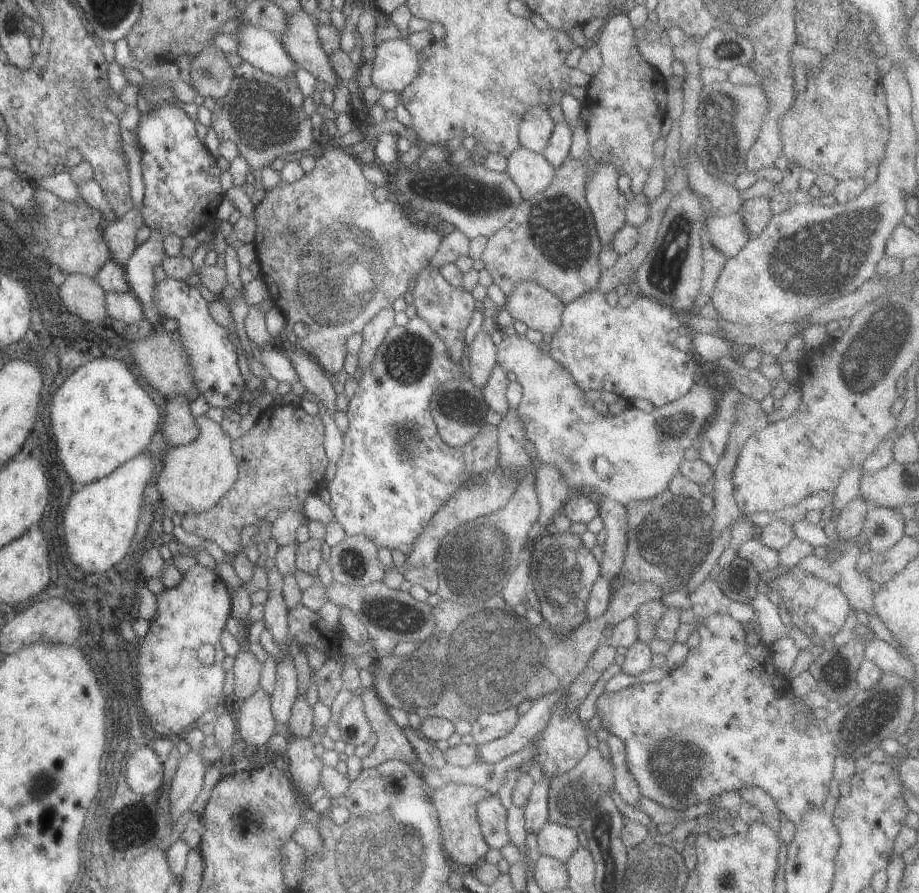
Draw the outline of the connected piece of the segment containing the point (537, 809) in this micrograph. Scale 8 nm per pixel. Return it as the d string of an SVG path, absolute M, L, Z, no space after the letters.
M544 775L534 782L523 809L524 830L536 833L548 820L548 784Z

